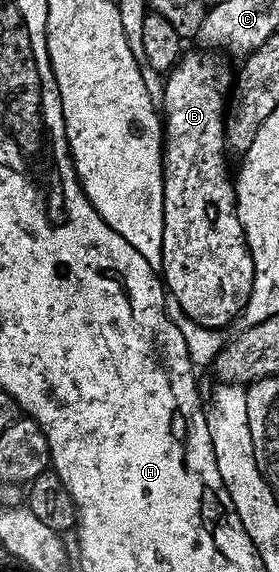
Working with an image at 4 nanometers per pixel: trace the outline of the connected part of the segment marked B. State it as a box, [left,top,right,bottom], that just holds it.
[162,53,254,329]

